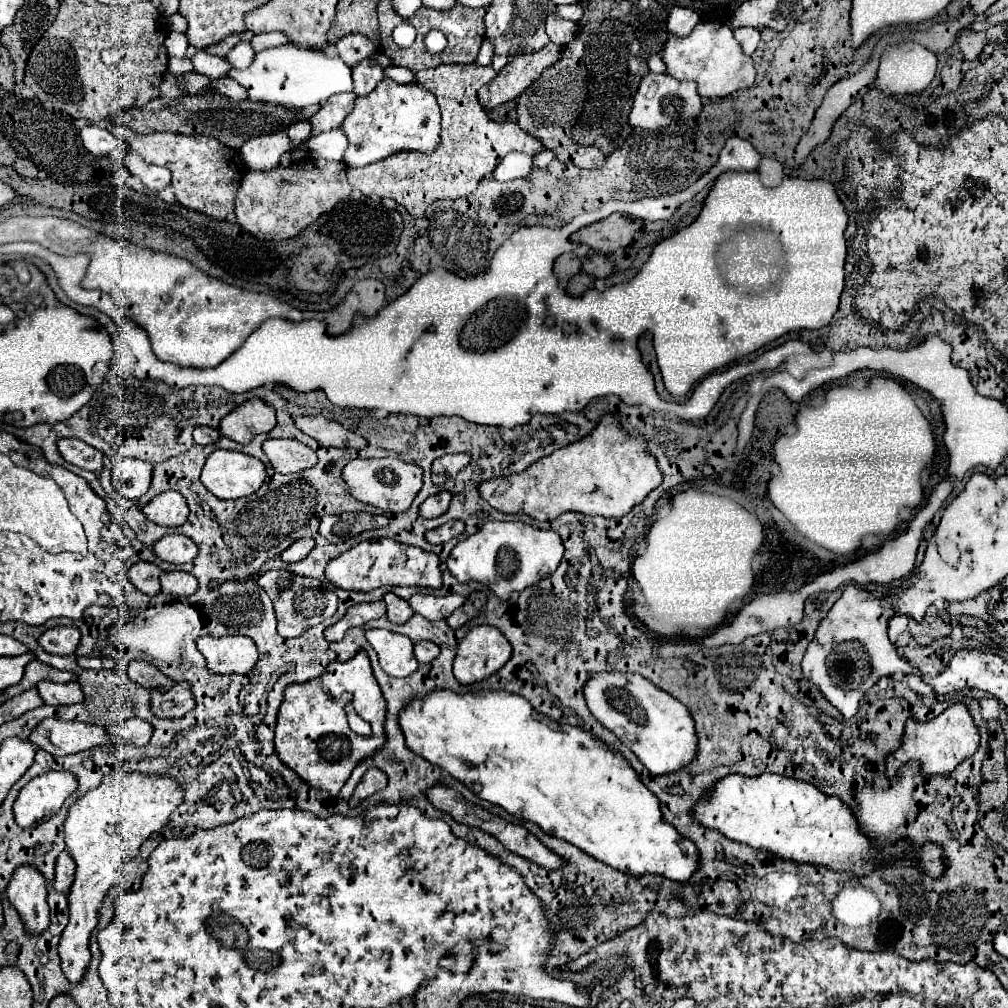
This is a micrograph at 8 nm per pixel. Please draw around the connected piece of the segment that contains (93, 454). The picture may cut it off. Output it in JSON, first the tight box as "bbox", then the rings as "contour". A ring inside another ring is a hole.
{"bbox":[58,439,104,473],"contour":[[[60,439],[58,451],[68,463],[78,465],[80,469],[94,471],[94,473],[100,473],[102,469],[102,463],[104,463],[102,451],[90,447],[88,443],[82,443],[80,439]]]}

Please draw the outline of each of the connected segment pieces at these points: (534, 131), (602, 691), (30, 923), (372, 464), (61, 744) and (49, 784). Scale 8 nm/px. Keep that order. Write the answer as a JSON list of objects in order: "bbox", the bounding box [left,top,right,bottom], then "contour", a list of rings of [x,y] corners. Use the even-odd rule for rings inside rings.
[{"bbox":[518,37,604,169],"contour":[[[574,37],[564,45],[560,59],[548,67],[520,97],[518,97],[518,125],[536,137],[546,149],[550,149],[562,163],[574,163],[582,169],[596,169],[604,165],[604,155],[594,147],[578,147],[570,139],[570,129],[576,123],[584,99],[586,99],[586,65],[584,65],[584,43],[580,37]]]},{"bbox":[582,671,696,773],"contour":[[[604,671],[588,679],[586,687],[582,687],[582,695],[590,713],[610,729],[650,773],[678,771],[692,761],[696,753],[696,733],[688,709],[646,677]]]},{"bbox":[6,867,50,935],"contour":[[[18,867],[6,887],[6,895],[30,935],[40,935],[50,925],[50,911],[46,903],[46,879],[34,867]]]},{"bbox":[342,457,422,513],"contour":[[[396,457],[354,459],[344,467],[342,479],[346,481],[352,497],[358,499],[360,503],[374,505],[378,509],[396,513],[396,511],[406,511],[412,505],[416,493],[420,491],[420,487],[422,487],[422,467],[414,465],[414,463],[400,461]]]},{"bbox":[30,719,108,755],"contour":[[[44,719],[30,733],[30,741],[48,751],[50,755],[70,755],[80,753],[84,749],[100,747],[108,743],[108,733],[104,727],[86,725],[80,721],[60,721],[60,719]]]},{"bbox":[14,771,78,827],"contour":[[[52,771],[28,781],[14,801],[14,819],[18,827],[32,827],[40,819],[52,817],[66,797],[78,787],[76,777],[66,771]]]}]

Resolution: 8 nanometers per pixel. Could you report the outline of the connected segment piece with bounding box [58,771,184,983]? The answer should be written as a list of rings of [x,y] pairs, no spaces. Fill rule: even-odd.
[[[112,773],[102,779],[102,783],[84,793],[70,807],[64,821],[66,849],[76,863],[76,879],[68,893],[70,921],[60,937],[58,953],[62,959],[62,971],[70,983],[80,983],[84,979],[86,967],[92,959],[90,955],[90,933],[98,923],[98,909],[102,905],[108,889],[122,881],[120,865],[126,859],[134,859],[140,853],[140,845],[154,833],[166,827],[170,815],[182,803],[182,787],[168,775],[144,775],[132,773]]]

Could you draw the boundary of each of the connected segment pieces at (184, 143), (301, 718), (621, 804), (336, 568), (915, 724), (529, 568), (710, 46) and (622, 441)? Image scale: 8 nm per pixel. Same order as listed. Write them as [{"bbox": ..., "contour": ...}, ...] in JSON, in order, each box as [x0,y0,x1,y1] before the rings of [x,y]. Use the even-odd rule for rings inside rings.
[{"bbox":[100,121,246,219],"contour":[[[102,121],[100,125],[118,135],[132,151],[142,155],[146,163],[166,167],[172,173],[170,187],[174,189],[178,203],[182,203],[192,211],[210,215],[214,219],[232,217],[238,183],[246,173],[246,169],[242,167],[242,159],[236,151],[230,151],[230,147],[226,147],[224,143],[220,143],[218,139],[210,139],[206,135],[192,135],[192,137],[178,133],[138,135],[122,125],[112,125],[106,121]]]},{"bbox":[274,649,386,797],"contour":[[[360,649],[350,661],[330,663],[320,677],[286,689],[278,711],[274,743],[280,759],[296,771],[298,777],[302,777],[308,785],[326,789],[332,797],[338,797],[352,769],[386,743],[382,723],[386,723],[386,699],[382,699],[382,691],[374,679],[368,653]],[[348,705],[354,707],[358,717],[372,725],[370,737],[358,735],[350,729],[344,709]]]},{"bbox":[400,691,698,881],"contour":[[[432,691],[426,699],[414,699],[400,711],[400,727],[406,745],[426,761],[438,765],[468,789],[480,785],[480,799],[500,805],[510,815],[536,823],[544,833],[560,837],[594,859],[630,875],[658,873],[672,881],[686,881],[698,867],[694,843],[662,821],[658,797],[638,779],[626,759],[594,739],[586,731],[562,725],[538,711],[520,695],[508,691],[480,691],[460,695],[454,691]]]},{"bbox":[326,539,442,593],"contour":[[[376,539],[362,541],[356,547],[344,551],[336,559],[332,559],[326,567],[326,579],[346,591],[362,591],[368,593],[382,585],[418,585],[418,587],[442,587],[442,571],[440,559],[434,553],[426,553],[418,547],[402,545],[392,539]]]},{"bbox":[886,703,980,777],"contour":[[[966,703],[950,705],[932,721],[916,721],[914,717],[910,717],[906,721],[900,747],[886,757],[886,777],[894,777],[898,769],[908,761],[920,763],[922,777],[932,777],[932,775],[948,777],[964,759],[968,759],[978,751],[978,745],[980,745],[980,731]]]},{"bbox":[448,521,564,601],"contour":[[[488,521],[478,533],[466,537],[450,551],[448,569],[458,583],[484,583],[496,597],[506,601],[514,591],[522,591],[548,577],[560,565],[562,555],[564,545],[554,531],[542,531],[522,521]]]},{"bbox":[662,21,756,97],"contour":[[[718,21],[698,23],[686,37],[668,35],[662,51],[662,61],[666,65],[666,73],[674,79],[696,81],[698,93],[702,97],[728,97],[740,89],[748,89],[756,77],[752,57],[748,57],[740,43],[736,43],[732,29]]]},{"bbox":[480,413,662,521],"contour":[[[606,413],[602,421],[592,429],[590,435],[586,435],[580,441],[574,441],[566,445],[564,449],[554,451],[548,457],[538,459],[522,473],[508,475],[508,487],[500,491],[500,477],[488,479],[480,483],[480,495],[486,499],[494,509],[502,513],[526,513],[536,521],[554,521],[558,515],[566,511],[576,511],[582,515],[600,515],[600,517],[622,517],[626,515],[634,505],[642,503],[652,489],[656,489],[662,483],[662,471],[658,467],[658,461],[650,451],[646,451],[646,439],[642,435],[630,435],[620,425],[618,417],[612,413]]]}]

